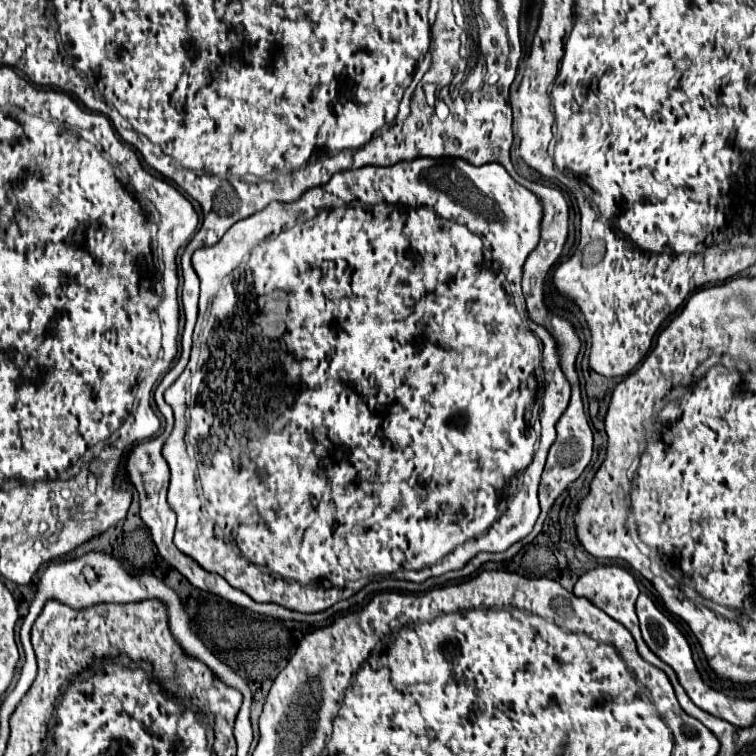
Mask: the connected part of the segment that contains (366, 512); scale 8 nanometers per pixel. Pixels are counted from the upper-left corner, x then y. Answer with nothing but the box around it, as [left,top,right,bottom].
[162,157,570,613]

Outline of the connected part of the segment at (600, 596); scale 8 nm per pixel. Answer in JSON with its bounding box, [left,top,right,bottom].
[574,565,662,669]

